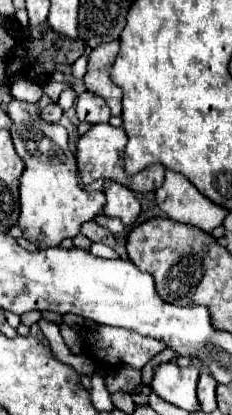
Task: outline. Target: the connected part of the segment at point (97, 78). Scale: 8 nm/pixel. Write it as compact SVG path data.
M120 40L104 42L98 48L94 48L90 52L88 72L84 76L86 88L90 92L102 96L108 102L112 116L120 116L120 112L122 112L122 104L120 104L122 90L110 78L110 70L112 70L112 64L114 64L118 52L120 52Z

